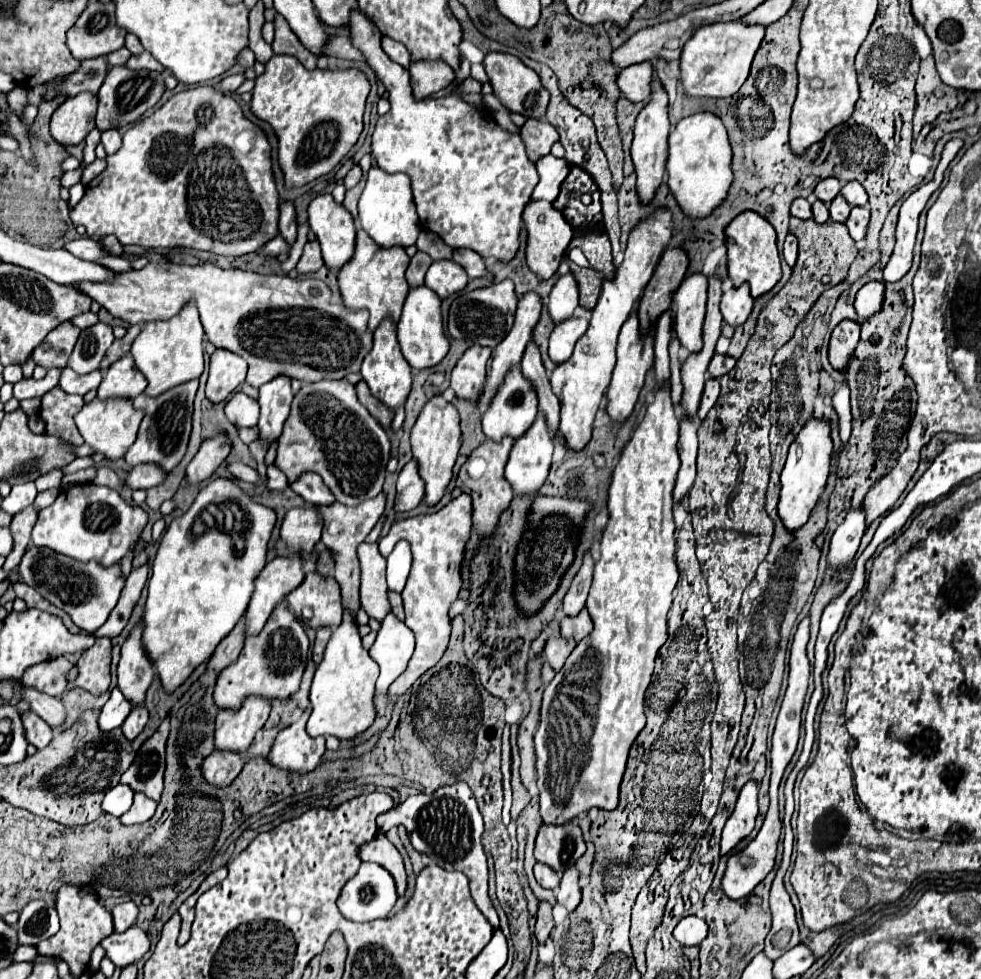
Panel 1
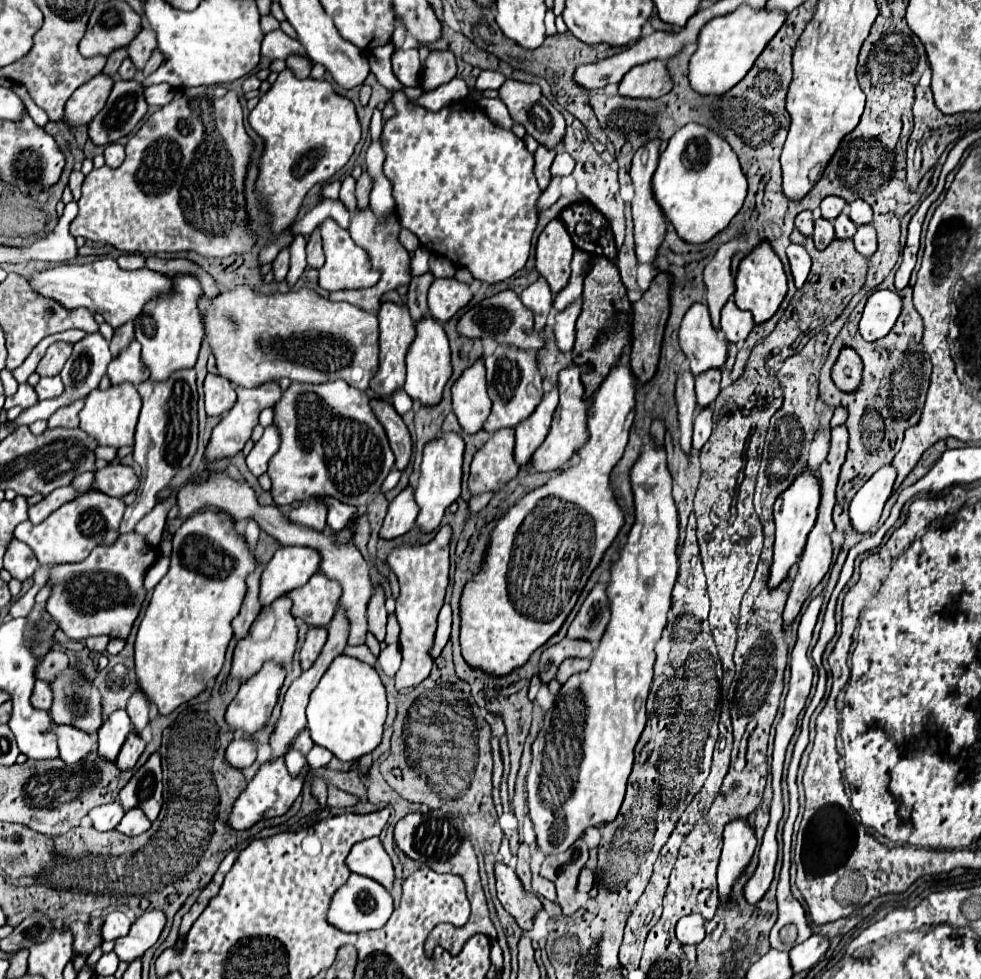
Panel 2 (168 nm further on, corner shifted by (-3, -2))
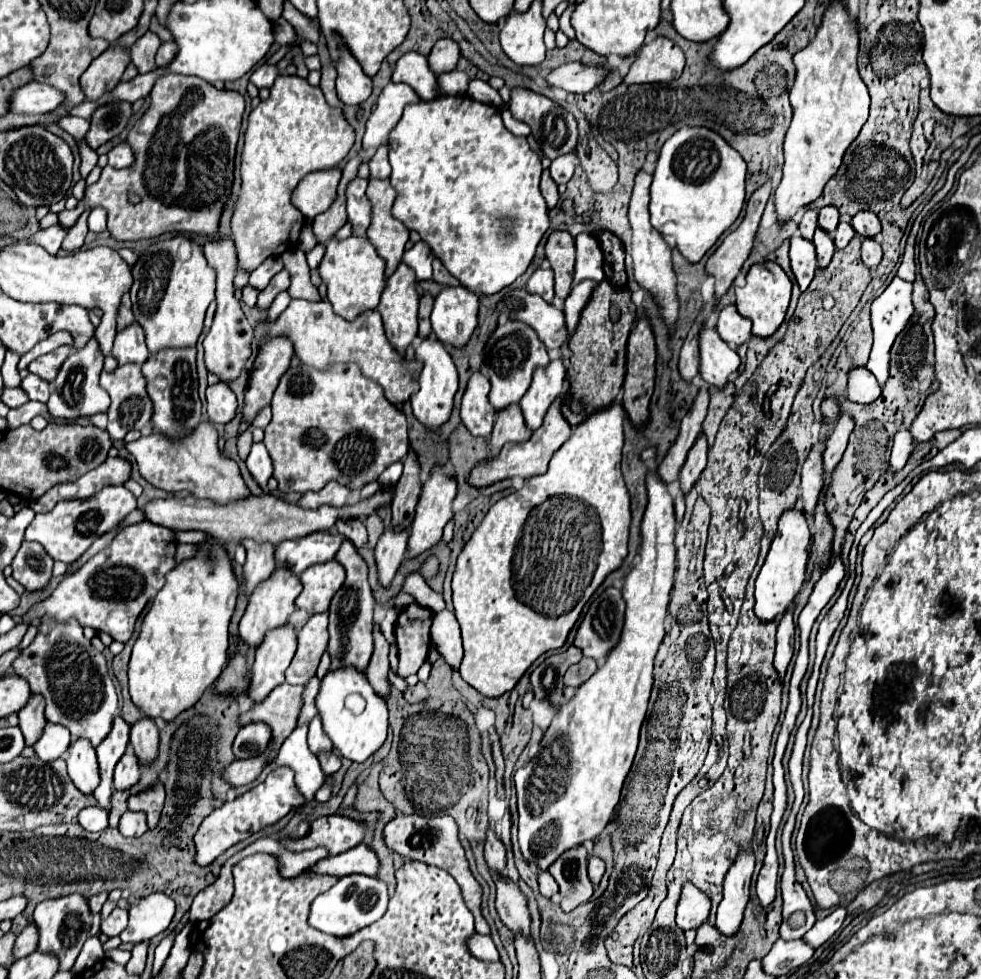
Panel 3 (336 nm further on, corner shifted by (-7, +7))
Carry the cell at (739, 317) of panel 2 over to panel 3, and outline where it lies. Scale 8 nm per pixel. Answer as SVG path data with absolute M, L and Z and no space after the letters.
M729 304L729 306L725 306L721 310L715 328L717 328L719 336L731 348L737 348L737 346L745 344L751 338L751 322L749 322L749 318L743 318L733 304Z

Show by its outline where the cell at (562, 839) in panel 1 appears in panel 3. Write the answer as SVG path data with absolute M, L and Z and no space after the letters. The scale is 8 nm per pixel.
M577 846L561 854L557 862L549 868L551 876L559 884L561 910L571 912L579 904L587 902L593 896L593 886L587 878L587 850Z

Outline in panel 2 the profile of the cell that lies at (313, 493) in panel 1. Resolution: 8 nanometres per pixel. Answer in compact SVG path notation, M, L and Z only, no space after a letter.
M321 497L321 499L327 503L327 511L329 511L327 513L327 525L333 531L339 531L341 525L347 525L353 519L353 515L357 513L355 507L345 505L345 503L341 503L341 501L333 499L333 497Z

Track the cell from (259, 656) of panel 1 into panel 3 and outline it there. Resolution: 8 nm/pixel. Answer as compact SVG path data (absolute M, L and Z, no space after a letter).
M275 570L269 580L261 582L249 596L249 604L247 610L239 622L239 634L241 638L251 644L251 646L259 646L261 638L265 636L267 630L275 628L275 626L283 626L285 622L289 622L289 616L295 610L295 598L301 594L301 580L297 574L289 574L289 570Z

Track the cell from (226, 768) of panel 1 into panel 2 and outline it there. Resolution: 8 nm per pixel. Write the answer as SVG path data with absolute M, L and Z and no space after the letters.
M235 739L229 743L225 759L231 767L245 769L245 767L253 765L253 761L257 759L257 749L251 739Z

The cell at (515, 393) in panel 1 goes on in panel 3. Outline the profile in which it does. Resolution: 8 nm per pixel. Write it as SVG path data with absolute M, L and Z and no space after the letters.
M513 320L505 322L503 326L497 326L485 346L485 366L491 380L489 400L495 406L495 410L503 410L509 404L517 404L531 386L533 370L537 366L545 366L547 362L549 362L547 348L537 338L537 332L531 326Z

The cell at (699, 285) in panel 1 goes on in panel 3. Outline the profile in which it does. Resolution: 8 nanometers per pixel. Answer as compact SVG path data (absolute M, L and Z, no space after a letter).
M707 326L701 330L699 354L701 354L699 374L709 386L715 388L725 388L741 364L737 352L731 350L719 338L715 328L707 328Z

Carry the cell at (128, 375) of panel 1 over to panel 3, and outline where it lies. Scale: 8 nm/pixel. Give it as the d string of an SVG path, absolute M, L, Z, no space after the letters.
M137 322L117 332L113 356L117 358L119 364L129 364L129 362L143 364L149 358L149 350L145 346L145 334Z

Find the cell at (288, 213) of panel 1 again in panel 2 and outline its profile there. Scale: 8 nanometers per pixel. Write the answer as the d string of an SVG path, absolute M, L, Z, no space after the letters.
M283 247L283 249L279 251L279 255L275 257L275 261L273 261L273 271L275 271L275 279L277 279L277 281L285 279L287 271L289 271L289 247Z

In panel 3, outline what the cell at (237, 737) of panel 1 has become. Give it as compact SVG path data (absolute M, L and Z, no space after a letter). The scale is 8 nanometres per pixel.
M291 622L265 634L263 642L257 648L253 664L253 678L249 688L249 696L253 702L261 702L275 686L285 682L285 670L291 664L295 650L297 632Z

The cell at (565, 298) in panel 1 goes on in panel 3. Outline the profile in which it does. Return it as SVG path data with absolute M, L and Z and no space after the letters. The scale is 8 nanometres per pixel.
M581 232L575 236L575 246L577 246L575 284L579 284L581 280L601 282L605 278L605 272L603 272L603 250L599 240L589 232Z

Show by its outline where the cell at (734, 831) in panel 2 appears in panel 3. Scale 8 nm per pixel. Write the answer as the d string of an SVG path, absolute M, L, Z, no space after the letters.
M741 852L733 866L729 868L723 884L723 900L717 908L717 922L715 928L725 934L737 934L745 904L749 902L749 882L755 866L755 856L751 852Z

